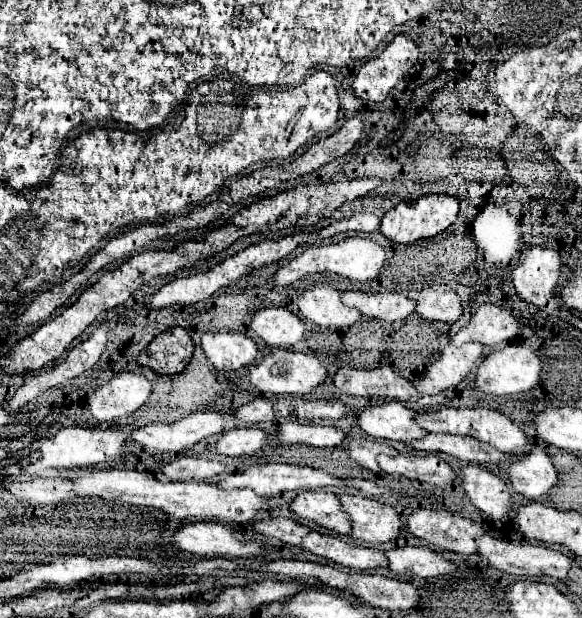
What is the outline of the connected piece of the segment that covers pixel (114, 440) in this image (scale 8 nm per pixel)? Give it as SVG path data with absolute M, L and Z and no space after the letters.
M82 427L60 429L56 435L40 442L42 458L34 464L29 464L24 472L28 475L34 475L35 472L42 473L45 469L72 469L72 467L88 467L88 465L104 463L104 461L110 461L122 453L126 439L128 439L126 433L112 431L112 429L82 429Z

